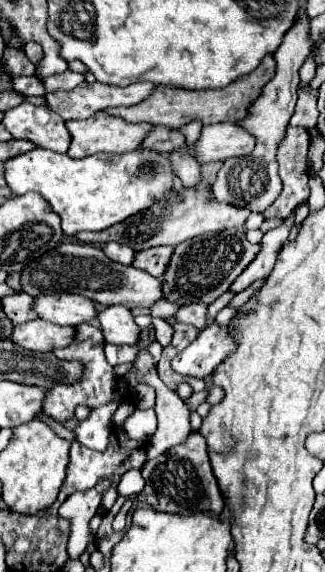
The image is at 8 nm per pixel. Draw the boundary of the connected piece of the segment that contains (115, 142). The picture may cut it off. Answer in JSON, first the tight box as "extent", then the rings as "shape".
{"extent":[66,111,154,159],"shape":[[[100,111],[88,119],[72,119],[66,121],[68,131],[72,135],[72,143],[68,149],[68,155],[72,155],[74,159],[80,157],[88,157],[94,153],[126,153],[126,151],[134,151],[140,147],[140,143],[144,141],[144,137],[148,137],[148,133],[154,129],[152,123],[128,123],[120,117],[108,115],[106,111]]]}

